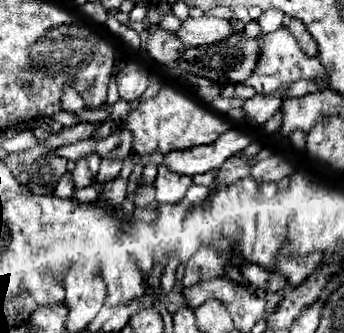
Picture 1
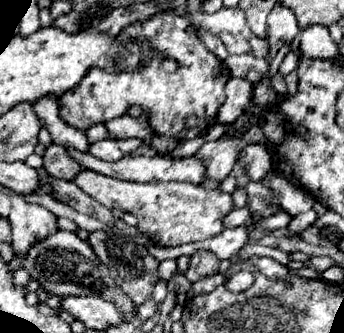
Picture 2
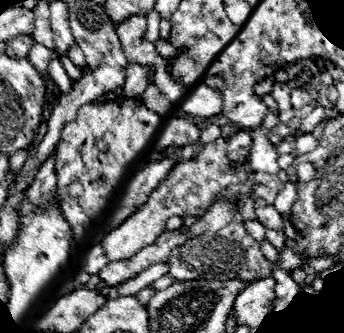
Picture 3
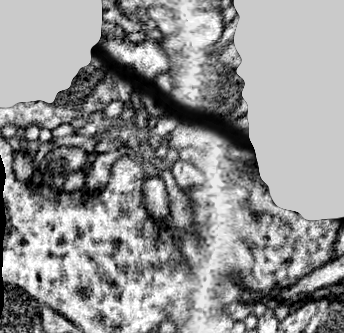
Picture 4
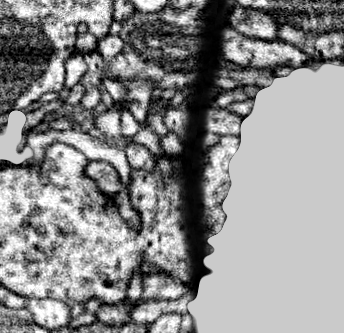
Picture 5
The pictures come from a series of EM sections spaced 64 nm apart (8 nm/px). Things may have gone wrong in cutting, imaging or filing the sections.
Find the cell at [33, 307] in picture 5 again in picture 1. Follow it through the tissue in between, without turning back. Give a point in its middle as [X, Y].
[148, 324]

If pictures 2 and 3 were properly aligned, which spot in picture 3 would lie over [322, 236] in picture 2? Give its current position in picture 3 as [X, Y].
[305, 87]

